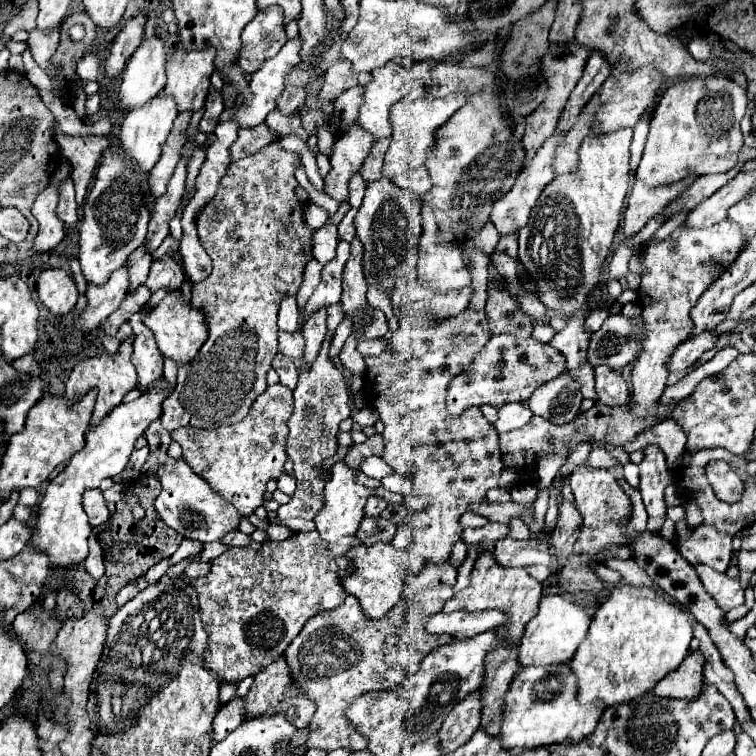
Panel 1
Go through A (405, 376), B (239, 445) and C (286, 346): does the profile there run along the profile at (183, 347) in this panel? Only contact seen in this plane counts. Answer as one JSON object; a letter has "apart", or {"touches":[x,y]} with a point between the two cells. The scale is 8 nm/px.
{"A":"apart","B":"apart","C":"apart"}

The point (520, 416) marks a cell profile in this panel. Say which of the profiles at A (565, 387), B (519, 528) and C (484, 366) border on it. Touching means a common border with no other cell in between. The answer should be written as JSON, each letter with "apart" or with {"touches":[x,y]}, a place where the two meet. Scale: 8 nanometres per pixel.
{"A":{"touches":[529,409]},"B":"apart","C":{"touches":[512,402]}}

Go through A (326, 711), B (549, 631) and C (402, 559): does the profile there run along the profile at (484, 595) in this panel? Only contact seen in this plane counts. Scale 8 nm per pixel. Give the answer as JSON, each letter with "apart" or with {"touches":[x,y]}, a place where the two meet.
{"A":{"touches":[446,602]},"B":{"touches":[530,620]},"C":"apart"}

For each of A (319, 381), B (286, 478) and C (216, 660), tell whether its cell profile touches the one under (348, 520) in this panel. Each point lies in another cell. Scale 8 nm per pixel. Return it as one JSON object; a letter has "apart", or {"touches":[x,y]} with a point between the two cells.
{"A":{"touches":[320,502]},"B":"apart","C":{"touches":[323,545]}}

